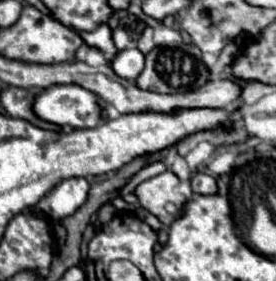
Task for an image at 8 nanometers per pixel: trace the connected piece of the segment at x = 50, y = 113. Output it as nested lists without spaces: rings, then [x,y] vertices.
[[[52,85],[36,95],[34,113],[56,125],[96,127],[102,121],[104,107],[98,95],[80,85]]]

